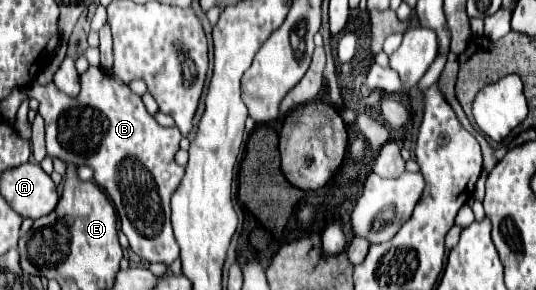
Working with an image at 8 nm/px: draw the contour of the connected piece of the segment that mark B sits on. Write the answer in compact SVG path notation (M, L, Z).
M89 66L83 73L83 85L81 93L77 97L67 97L63 91L55 87L55 83L49 85L27 85L25 93L29 97L35 97L39 101L39 115L45 119L45 141L47 141L47 155L57 157L65 163L87 163L95 171L95 181L101 185L107 195L111 197L121 231L129 239L131 249L141 255L147 261L161 261L167 267L179 259L179 245L173 235L171 227L171 205L169 199L175 191L175 187L183 179L183 167L175 163L175 153L179 149L181 133L177 127L161 127L155 123L155 119L147 113L143 107L143 101L139 95L135 95L129 85L117 83L113 77L103 77L100 66Z

